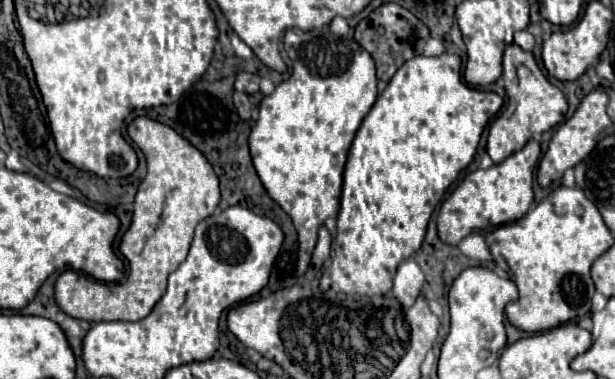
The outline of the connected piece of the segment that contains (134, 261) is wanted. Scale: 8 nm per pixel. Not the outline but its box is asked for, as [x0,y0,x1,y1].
[54,118,221,322]

